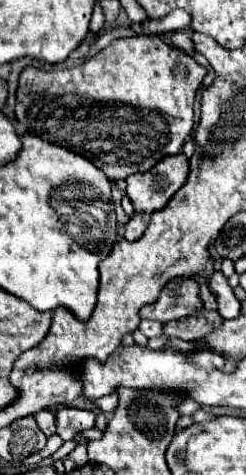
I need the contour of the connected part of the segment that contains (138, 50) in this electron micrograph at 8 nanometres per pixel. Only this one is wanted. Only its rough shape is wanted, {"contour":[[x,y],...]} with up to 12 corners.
{"contour":[[157,36],[27,66],[17,120],[109,180],[181,152],[207,70]]}

